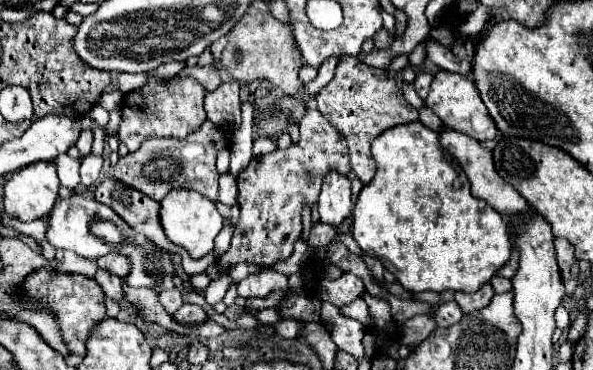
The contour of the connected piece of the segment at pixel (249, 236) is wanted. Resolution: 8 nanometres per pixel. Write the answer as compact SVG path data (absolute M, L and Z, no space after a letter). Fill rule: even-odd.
M307 111L303 123L299 125L303 125L299 143L287 149L275 149L261 157L253 157L247 169L237 177L241 217L233 231L229 251L219 259L223 267L231 267L241 261L265 267L279 259L291 257L293 245L303 231L301 211L305 205L311 209L317 205L323 177L331 171L341 175L351 173L345 137L339 135L337 127L331 125L321 115L321 111ZM309 177L313 177L313 183L309 183Z

